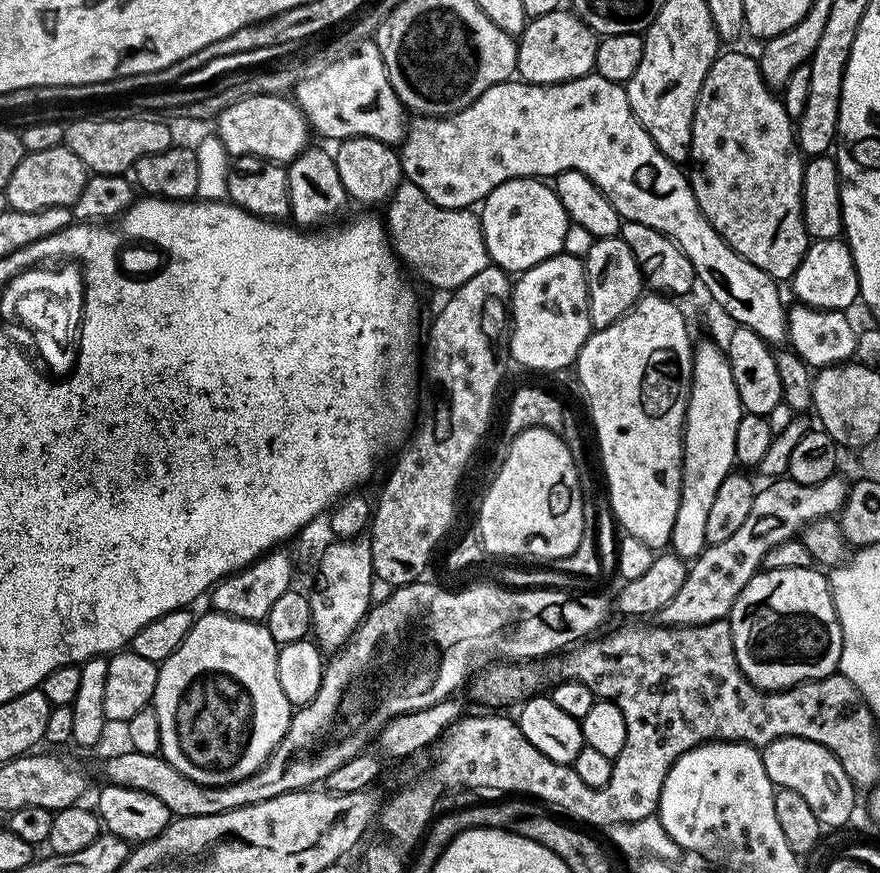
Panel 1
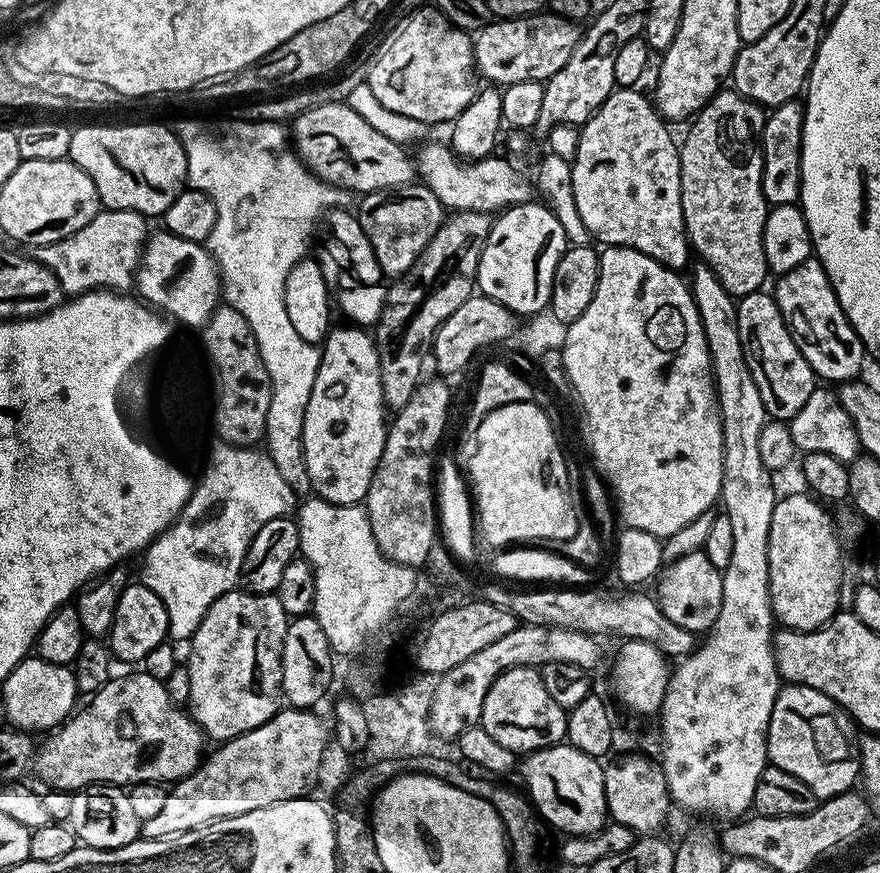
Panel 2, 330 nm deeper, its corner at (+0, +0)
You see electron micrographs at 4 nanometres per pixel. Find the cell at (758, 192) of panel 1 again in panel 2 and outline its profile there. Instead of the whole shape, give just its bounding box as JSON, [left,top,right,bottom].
[679,90,769,298]

